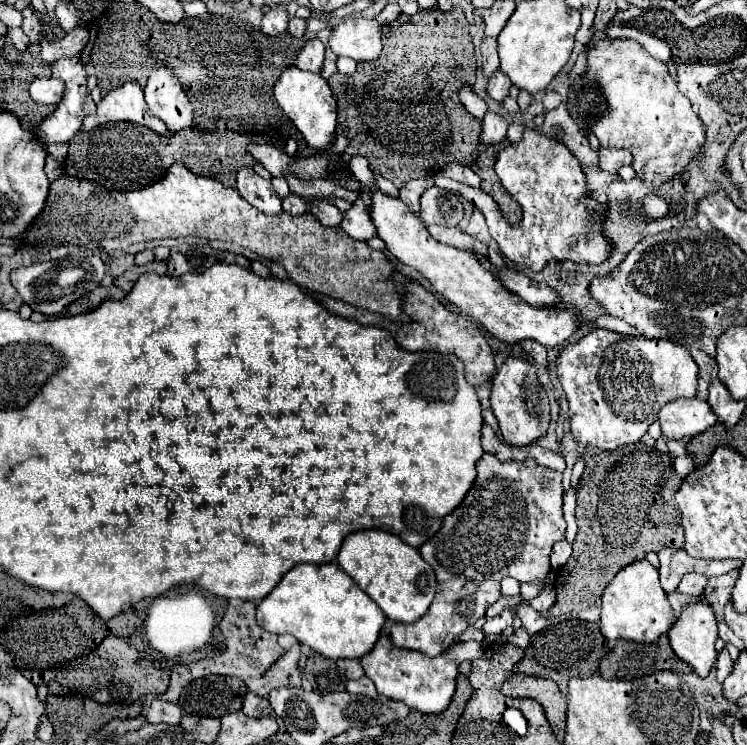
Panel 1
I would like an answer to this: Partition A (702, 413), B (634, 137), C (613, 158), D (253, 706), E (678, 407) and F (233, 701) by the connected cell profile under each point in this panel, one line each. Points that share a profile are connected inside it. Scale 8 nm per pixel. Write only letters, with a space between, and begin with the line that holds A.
A E
B
C
D
F

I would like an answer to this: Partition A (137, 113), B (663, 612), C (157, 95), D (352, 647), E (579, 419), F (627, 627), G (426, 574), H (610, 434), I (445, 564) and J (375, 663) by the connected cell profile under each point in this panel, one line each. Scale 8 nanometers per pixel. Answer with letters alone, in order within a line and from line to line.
A
B F
C
D
E H
G
I
J

